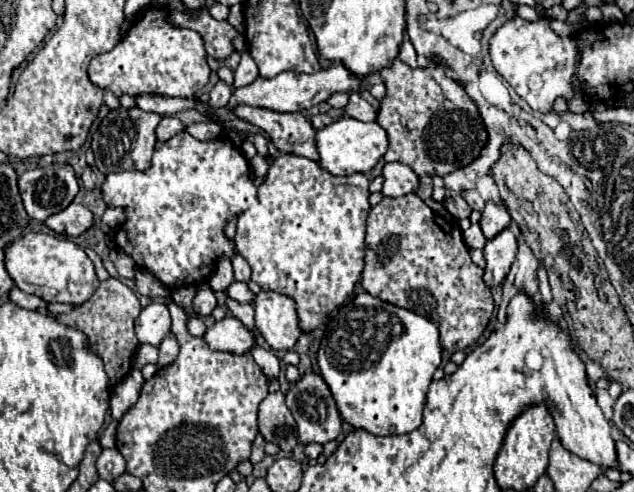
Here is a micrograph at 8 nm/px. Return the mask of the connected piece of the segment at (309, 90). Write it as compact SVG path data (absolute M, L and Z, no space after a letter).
M332 64L326 70L314 72L314 74L296 74L296 72L282 72L274 78L262 78L258 76L254 82L248 86L236 88L228 100L228 110L234 110L236 106L252 106L252 108L266 108L274 112L298 112L312 108L324 100L328 100L334 92L354 92L362 90L368 78L354 78L342 64Z

